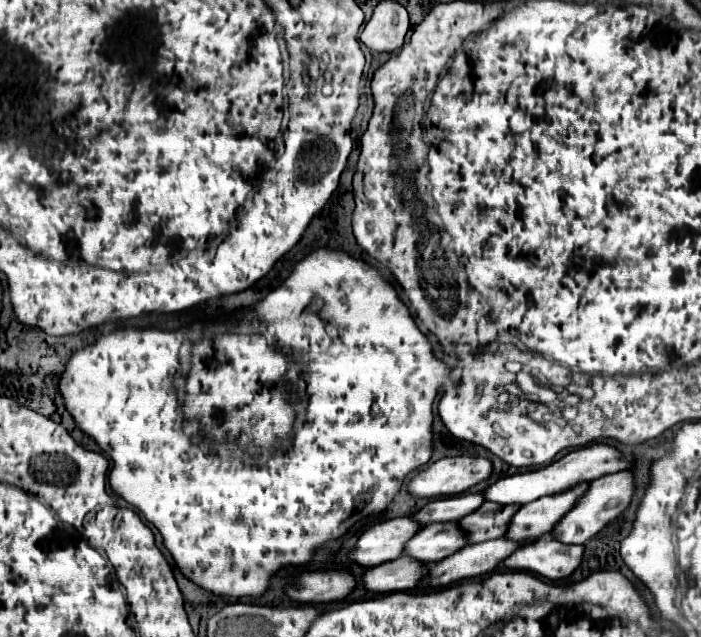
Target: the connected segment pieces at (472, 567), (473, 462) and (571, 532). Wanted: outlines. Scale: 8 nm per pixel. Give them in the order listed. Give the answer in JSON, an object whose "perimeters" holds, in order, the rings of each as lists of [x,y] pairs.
{"perimeters":[[[[498,538],[498,540],[480,542],[480,544],[468,544],[462,550],[458,550],[456,554],[430,566],[430,574],[426,578],[424,588],[448,586],[458,580],[488,574],[500,562],[504,562],[504,558],[508,558],[518,548],[532,544],[532,542],[536,542],[536,540],[528,538],[522,542],[512,542],[510,538]]],[[[442,458],[412,478],[410,492],[418,498],[462,494],[490,476],[492,460],[488,458]]],[[[628,470],[596,478],[592,482],[590,490],[586,492],[586,496],[580,498],[580,502],[554,526],[554,530],[550,534],[556,540],[566,542],[566,544],[584,544],[586,540],[590,540],[594,534],[598,534],[608,522],[618,518],[630,506],[634,490],[636,490],[636,478]]]]}

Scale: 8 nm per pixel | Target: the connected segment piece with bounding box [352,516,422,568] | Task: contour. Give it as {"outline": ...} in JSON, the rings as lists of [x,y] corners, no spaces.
{"outline":[[[412,516],[394,518],[394,520],[386,520],[382,524],[376,524],[360,536],[360,540],[352,552],[352,558],[354,558],[354,562],[368,566],[368,568],[378,566],[382,562],[396,560],[404,554],[402,552],[404,544],[418,530],[422,530],[422,526],[418,522],[414,522]]]}

